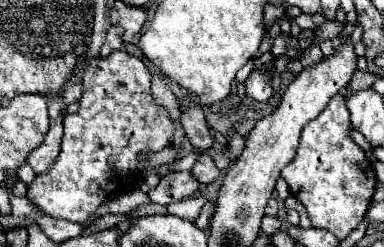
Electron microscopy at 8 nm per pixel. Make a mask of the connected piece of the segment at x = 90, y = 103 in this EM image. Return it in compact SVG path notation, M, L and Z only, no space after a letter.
M115 50L107 58L93 58L89 62L83 74L83 96L79 104L81 106L77 114L63 118L65 134L59 158L55 160L53 168L49 174L37 176L27 190L27 198L41 206L45 214L71 222L85 222L99 208L99 204L121 192L129 178L143 170L139 154L145 150L163 150L171 144L175 132L175 124L167 116L167 110L159 108L151 96L151 74L147 66L139 58L129 56L125 50Z

